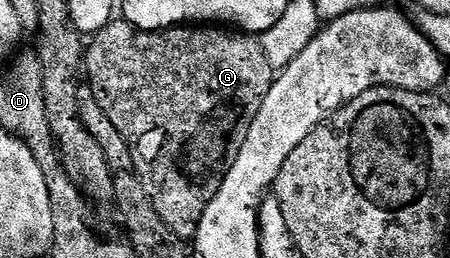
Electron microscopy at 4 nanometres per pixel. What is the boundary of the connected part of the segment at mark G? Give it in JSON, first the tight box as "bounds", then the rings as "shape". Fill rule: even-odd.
{"bounds":[83,17,274,241],"shape":[[[123,17],[113,18],[101,31],[91,36],[84,52],[83,70],[86,72],[87,86],[92,88],[98,105],[106,112],[106,117],[114,121],[118,133],[126,137],[126,145],[130,145],[132,154],[132,169],[142,181],[142,189],[146,189],[146,197],[150,197],[150,205],[178,233],[185,241],[191,240],[196,234],[198,225],[202,221],[202,213],[206,213],[206,205],[210,205],[212,198],[218,193],[226,173],[230,173],[230,165],[238,157],[242,149],[242,141],[246,141],[246,133],[250,133],[250,125],[254,125],[254,117],[258,117],[258,109],[262,109],[262,101],[266,101],[266,93],[270,93],[274,69],[270,61],[266,61],[266,53],[262,49],[259,38],[255,34],[245,33],[239,29],[225,29],[220,25],[181,25],[166,27],[163,31],[143,31],[129,23]]]}

